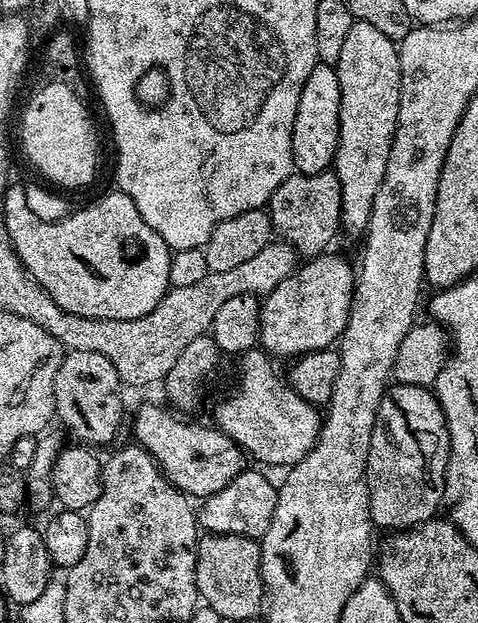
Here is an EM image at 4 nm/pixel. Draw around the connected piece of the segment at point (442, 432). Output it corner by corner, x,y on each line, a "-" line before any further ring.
393,382
388,390
384,392
380,409
378,412
379,425
372,430
370,437
370,453
368,454
368,468
366,469
366,481
368,482
368,504
372,514
372,526
384,530
384,533
395,533
398,531
407,531
409,527
416,527
419,523
425,523
428,519
437,518
439,509
444,503
444,474
448,472
448,426
446,417
442,413
440,403
436,399
435,390
418,385
406,385
405,383

